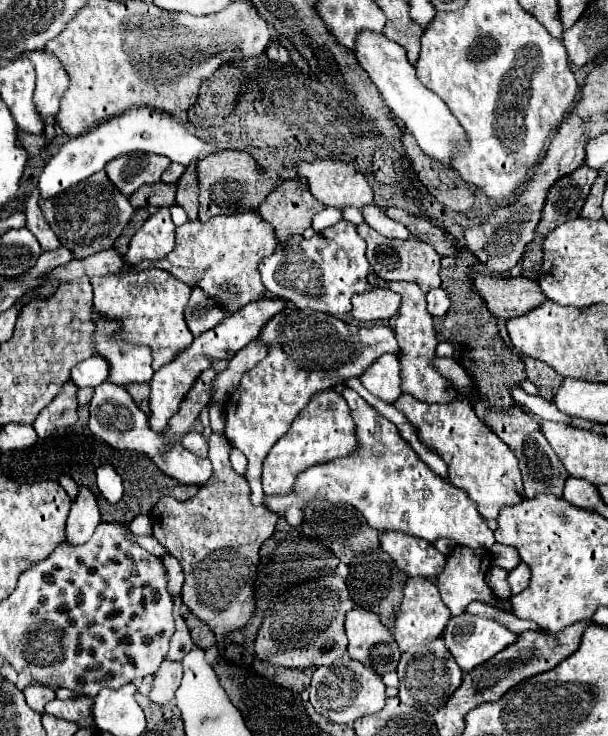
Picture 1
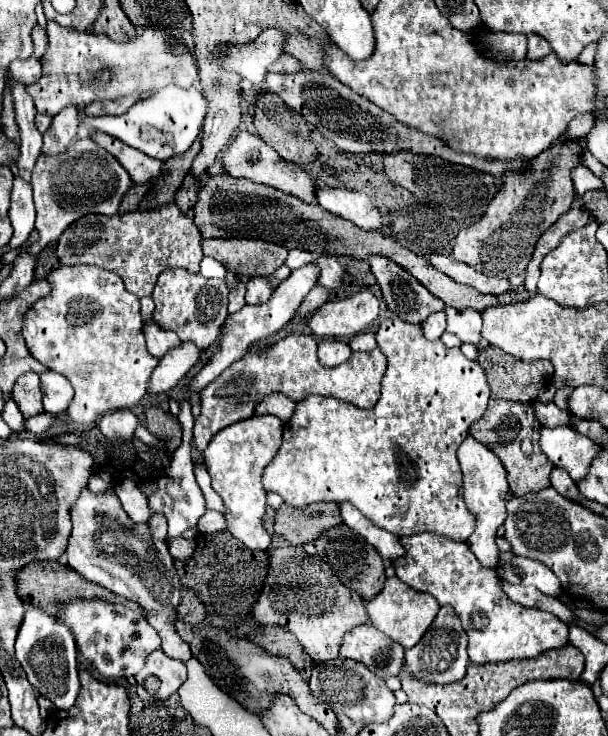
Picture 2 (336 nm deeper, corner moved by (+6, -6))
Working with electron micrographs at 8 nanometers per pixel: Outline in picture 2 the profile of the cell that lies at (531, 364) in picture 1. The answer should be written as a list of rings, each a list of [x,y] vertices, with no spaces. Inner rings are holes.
[[[487,346],[487,348],[479,350],[477,362],[487,374],[491,398],[503,398],[503,400],[515,400],[521,404],[533,404],[537,400],[539,388],[545,388],[553,378],[553,364],[551,362],[547,362],[547,360],[523,362],[523,360],[517,360],[517,358],[505,354],[503,350],[499,350],[495,346]]]

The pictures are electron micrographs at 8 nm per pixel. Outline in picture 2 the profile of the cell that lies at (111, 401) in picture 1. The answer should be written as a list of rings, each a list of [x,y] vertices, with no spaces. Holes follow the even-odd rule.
[[[129,410],[109,412],[99,422],[99,428],[101,428],[103,436],[109,438],[109,440],[127,440],[127,438],[133,438],[135,426],[137,426],[137,416],[133,412],[129,412]]]

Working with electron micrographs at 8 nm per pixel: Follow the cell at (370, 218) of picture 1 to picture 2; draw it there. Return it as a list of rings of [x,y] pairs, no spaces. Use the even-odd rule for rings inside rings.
[[[315,186],[315,198],[321,208],[331,214],[337,214],[345,220],[351,220],[363,230],[379,230],[381,228],[381,214],[371,204],[371,200],[353,190],[343,188],[329,188],[329,186]]]

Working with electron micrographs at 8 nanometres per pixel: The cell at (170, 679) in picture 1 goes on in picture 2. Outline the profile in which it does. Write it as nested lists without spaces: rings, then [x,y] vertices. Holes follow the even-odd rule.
[[[155,650],[149,658],[145,668],[135,676],[137,678],[137,694],[141,700],[149,702],[153,698],[165,700],[187,678],[187,668],[181,660],[171,660],[163,650]]]

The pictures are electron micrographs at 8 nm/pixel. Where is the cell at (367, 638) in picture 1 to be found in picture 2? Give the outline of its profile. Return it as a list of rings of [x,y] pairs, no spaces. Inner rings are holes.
[[[361,624],[343,636],[341,656],[365,664],[375,676],[391,678],[403,668],[405,648],[371,624]]]

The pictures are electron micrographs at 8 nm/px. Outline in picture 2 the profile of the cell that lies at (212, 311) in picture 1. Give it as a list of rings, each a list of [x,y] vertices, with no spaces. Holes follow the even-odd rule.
[[[165,270],[153,290],[155,314],[153,320],[179,336],[179,340],[191,340],[199,348],[215,344],[219,330],[227,318],[227,294],[229,288],[217,278],[205,278],[189,270]]]

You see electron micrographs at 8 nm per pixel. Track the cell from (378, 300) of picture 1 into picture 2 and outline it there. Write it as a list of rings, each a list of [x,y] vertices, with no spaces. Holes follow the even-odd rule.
[[[363,290],[343,300],[329,300],[317,308],[307,326],[321,338],[351,338],[365,332],[379,316],[379,300],[373,292]]]

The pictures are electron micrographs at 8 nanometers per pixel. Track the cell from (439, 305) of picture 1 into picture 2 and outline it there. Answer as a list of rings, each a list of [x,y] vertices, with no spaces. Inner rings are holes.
[[[435,312],[423,322],[423,334],[427,340],[437,340],[445,332],[445,312]]]

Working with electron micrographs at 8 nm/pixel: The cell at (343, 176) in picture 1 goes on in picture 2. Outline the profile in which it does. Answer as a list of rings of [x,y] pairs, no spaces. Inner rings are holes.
[[[239,132],[227,146],[225,150],[221,152],[219,160],[225,168],[225,172],[233,178],[247,178],[251,182],[257,182],[257,184],[265,184],[265,186],[273,186],[277,190],[283,190],[283,192],[289,192],[297,198],[301,198],[303,202],[315,202],[315,180],[311,176],[307,176],[307,172],[293,164],[293,162],[287,162],[283,158],[279,158],[277,162],[275,160],[259,160],[259,136],[251,134],[251,132]]]

